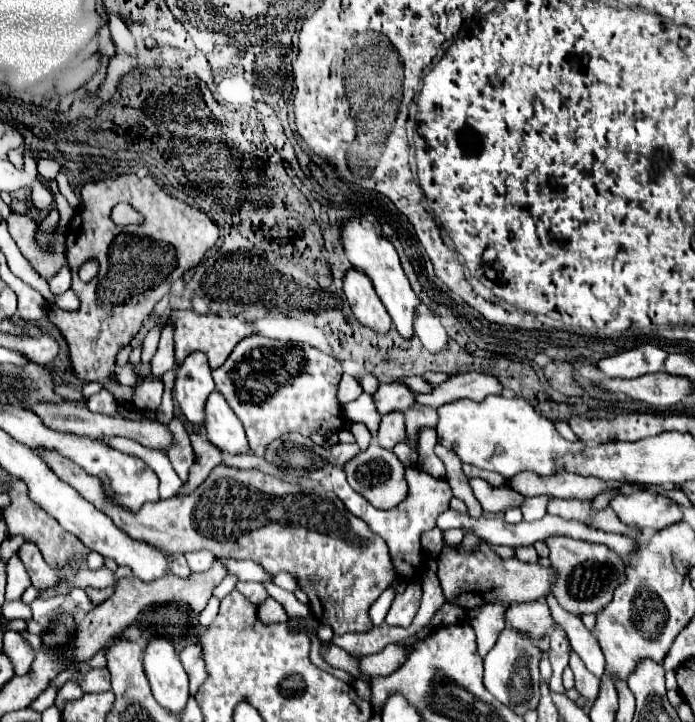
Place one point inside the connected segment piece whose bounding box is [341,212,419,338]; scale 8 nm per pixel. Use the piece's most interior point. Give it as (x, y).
(367, 249)

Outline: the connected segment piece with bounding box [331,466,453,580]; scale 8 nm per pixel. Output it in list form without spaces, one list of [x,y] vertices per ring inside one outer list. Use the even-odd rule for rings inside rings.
[[[337,466],[335,472],[337,474],[331,474],[333,476],[333,482],[331,482],[333,492],[337,494],[337,498],[345,504],[345,508],[351,514],[365,520],[367,526],[387,542],[389,554],[391,554],[391,560],[393,560],[393,566],[395,566],[395,574],[405,578],[405,580],[419,578],[421,572],[423,572],[423,566],[425,566],[425,552],[423,552],[423,546],[421,546],[421,534],[433,530],[437,516],[449,508],[449,500],[453,498],[449,482],[437,480],[417,466],[407,466],[405,468],[405,478],[407,478],[407,484],[409,484],[407,498],[393,510],[379,510],[379,508],[373,508],[369,502],[365,502],[365,498],[361,494],[357,494],[347,484],[347,478],[345,478],[341,466]]]

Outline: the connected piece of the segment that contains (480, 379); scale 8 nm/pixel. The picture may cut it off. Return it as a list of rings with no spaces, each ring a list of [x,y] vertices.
[[[465,372],[465,374],[457,374],[449,378],[447,382],[435,386],[429,394],[417,394],[415,404],[439,408],[441,404],[459,400],[459,398],[471,398],[479,402],[489,394],[503,394],[503,390],[505,386],[491,374]]]

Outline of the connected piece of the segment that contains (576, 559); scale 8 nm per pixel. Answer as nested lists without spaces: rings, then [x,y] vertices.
[[[553,536],[545,538],[549,550],[551,550],[551,564],[559,572],[559,580],[555,584],[553,596],[571,614],[589,614],[589,612],[601,612],[611,600],[613,590],[625,582],[625,560],[609,550],[603,544],[589,544],[585,540],[573,540],[569,536]]]

